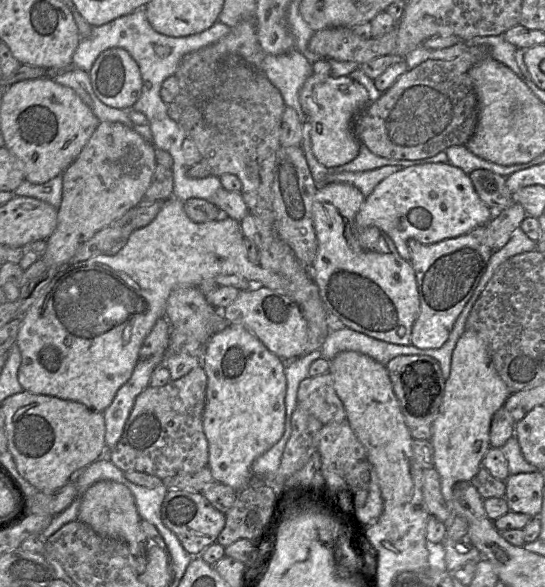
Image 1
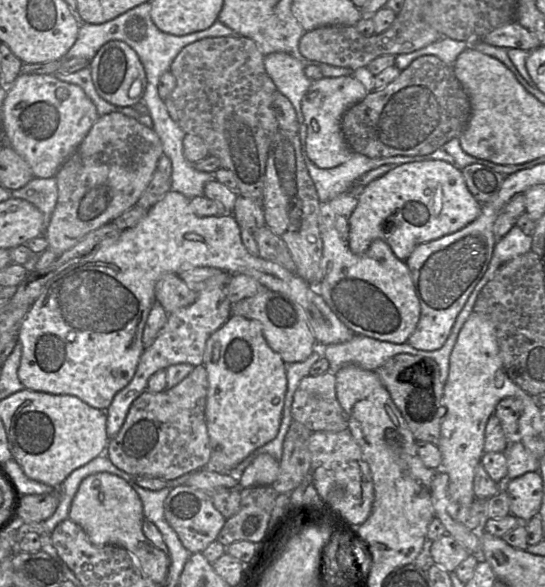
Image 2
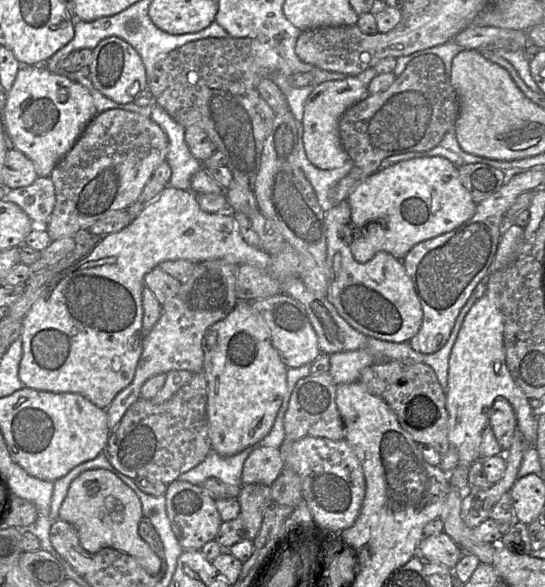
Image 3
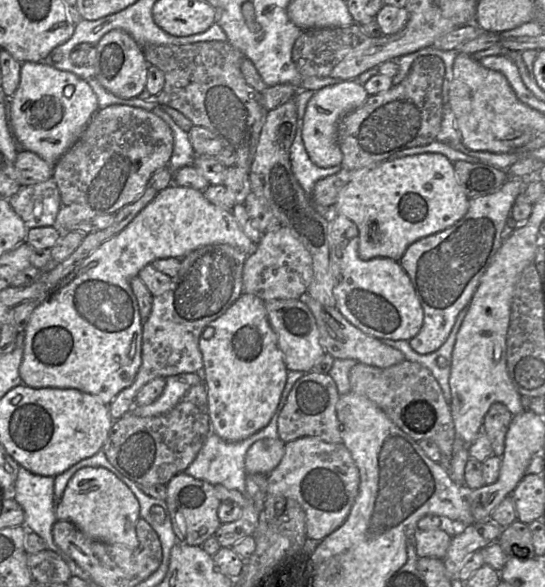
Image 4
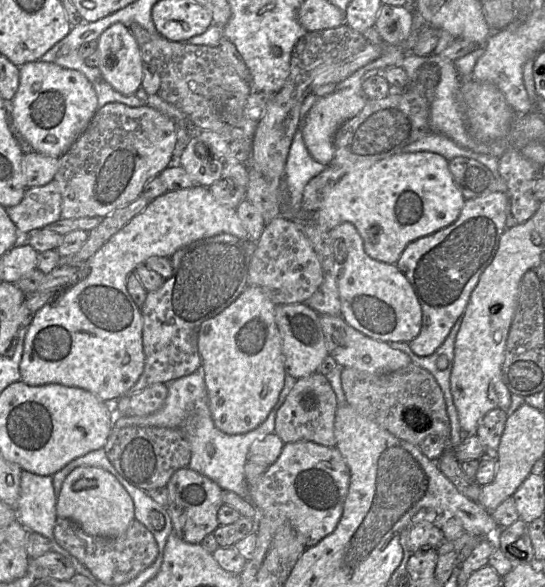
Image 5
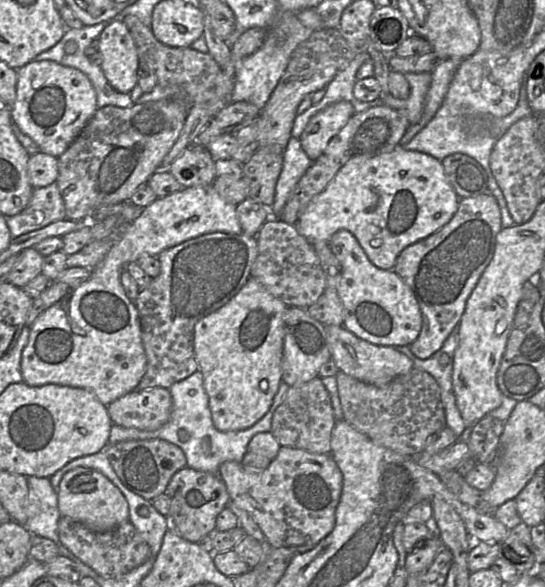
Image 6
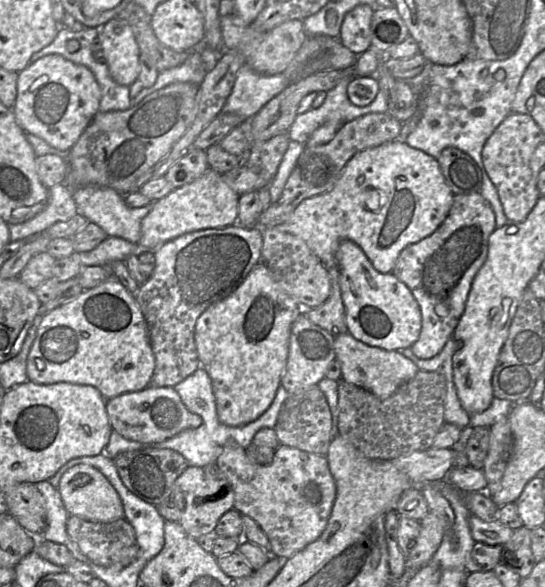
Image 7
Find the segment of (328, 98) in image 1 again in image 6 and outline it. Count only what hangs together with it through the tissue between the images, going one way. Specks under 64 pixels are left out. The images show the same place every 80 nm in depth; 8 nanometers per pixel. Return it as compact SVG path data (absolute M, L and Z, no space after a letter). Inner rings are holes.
M341 100L320 110L310 119L300 136L300 142L312 161L324 152L329 141L355 113L350 102Z

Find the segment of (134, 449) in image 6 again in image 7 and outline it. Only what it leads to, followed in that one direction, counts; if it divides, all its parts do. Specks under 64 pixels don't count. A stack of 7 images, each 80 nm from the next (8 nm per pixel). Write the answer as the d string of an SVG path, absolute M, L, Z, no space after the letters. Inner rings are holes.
M151 447L122 452L113 459L113 462L124 486L138 498L154 506L171 497L175 480L189 466L180 453L171 449Z

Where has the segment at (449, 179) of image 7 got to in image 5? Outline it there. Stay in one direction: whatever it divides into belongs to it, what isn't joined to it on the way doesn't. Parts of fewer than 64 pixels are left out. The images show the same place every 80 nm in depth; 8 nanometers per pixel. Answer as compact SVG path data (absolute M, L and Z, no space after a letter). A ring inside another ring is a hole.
M455 157L448 162L453 180L466 200L497 191L497 181L482 163L466 157Z

